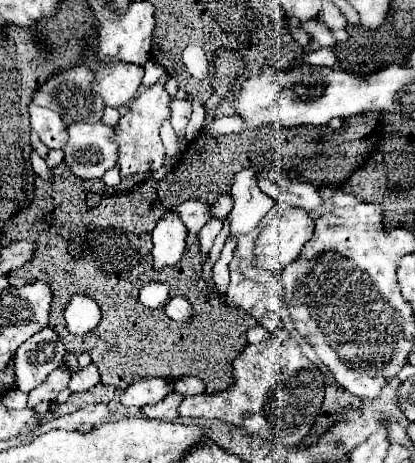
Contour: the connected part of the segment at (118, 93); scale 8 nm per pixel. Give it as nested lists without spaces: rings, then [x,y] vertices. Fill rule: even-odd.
[[[94,54],[86,56],[86,64],[94,70],[98,82],[94,84],[94,92],[98,92],[106,106],[120,108],[124,106],[142,84],[144,68],[126,64],[126,62],[110,62],[100,64]]]

